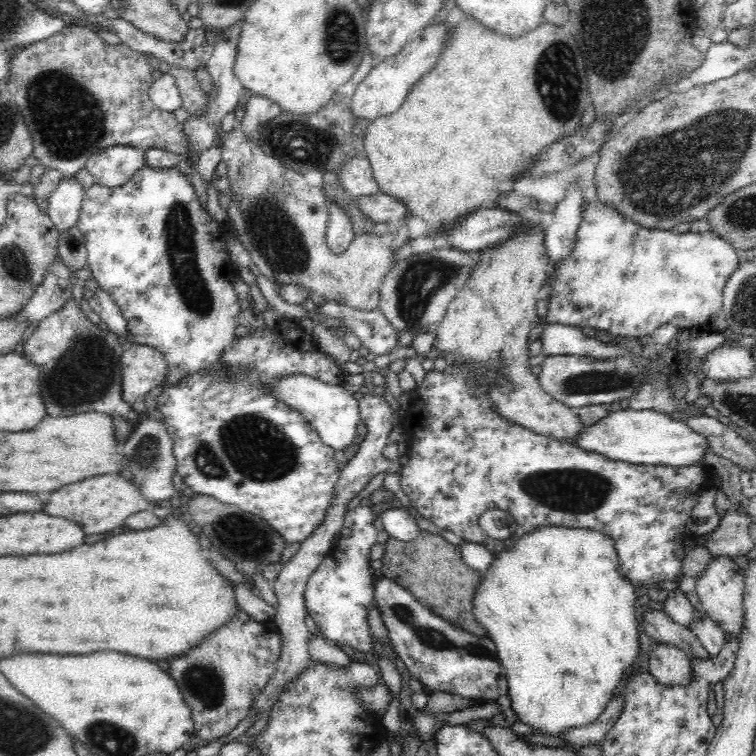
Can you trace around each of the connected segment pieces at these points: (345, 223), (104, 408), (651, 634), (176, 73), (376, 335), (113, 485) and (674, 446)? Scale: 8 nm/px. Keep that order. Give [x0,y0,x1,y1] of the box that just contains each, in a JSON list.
[[327,201,355,255],[23,299,140,441],[640,609,709,660],[170,68,208,117],[315,300,397,356],[44,473,152,537],[569,408,708,467]]

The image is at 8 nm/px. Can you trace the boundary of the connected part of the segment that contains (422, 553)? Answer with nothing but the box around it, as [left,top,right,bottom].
[378,530,487,636]

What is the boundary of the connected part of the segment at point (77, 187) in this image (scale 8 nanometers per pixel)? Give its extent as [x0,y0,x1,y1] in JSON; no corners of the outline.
[46,177,84,232]

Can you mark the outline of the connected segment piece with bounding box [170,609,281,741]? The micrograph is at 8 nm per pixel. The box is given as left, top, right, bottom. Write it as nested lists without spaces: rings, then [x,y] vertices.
[[[239,609],[228,624],[214,631],[214,634],[208,636],[200,646],[192,648],[182,658],[174,658],[170,662],[170,676],[176,680],[186,704],[192,711],[196,736],[202,740],[215,741],[221,736],[230,734],[250,714],[254,701],[274,676],[280,656],[281,638],[276,625],[273,622],[254,621],[248,613]]]

